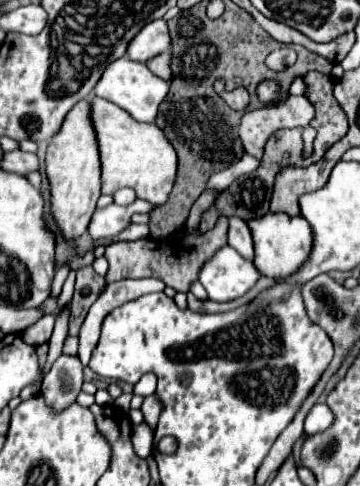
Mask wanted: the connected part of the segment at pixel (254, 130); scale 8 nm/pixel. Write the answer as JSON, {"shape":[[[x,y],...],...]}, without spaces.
{"shape":[[[289,95],[285,101],[279,101],[275,105],[269,105],[269,107],[263,107],[263,109],[257,109],[257,111],[247,111],[241,119],[241,127],[239,127],[239,135],[241,135],[241,141],[245,145],[245,151],[249,155],[253,155],[255,159],[261,159],[263,157],[263,145],[265,145],[265,137],[271,137],[275,131],[279,129],[293,129],[293,127],[304,128],[304,149],[303,157],[309,157],[313,151],[313,140],[316,136],[316,131],[311,130],[309,125],[311,119],[315,117],[315,107],[311,105],[311,101],[307,97],[293,97]]]}

